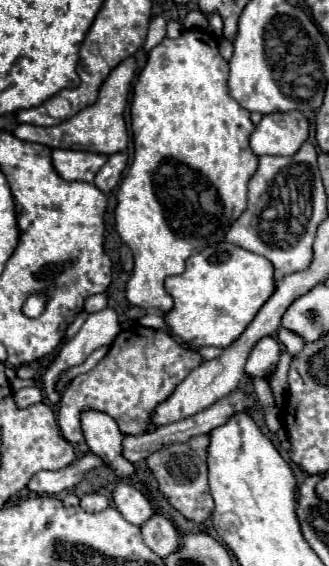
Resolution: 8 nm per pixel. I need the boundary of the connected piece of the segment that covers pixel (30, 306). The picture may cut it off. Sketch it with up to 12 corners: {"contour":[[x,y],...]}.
{"contour":[[44,291],[30,293],[22,305],[26,317],[38,317],[48,301]]}

